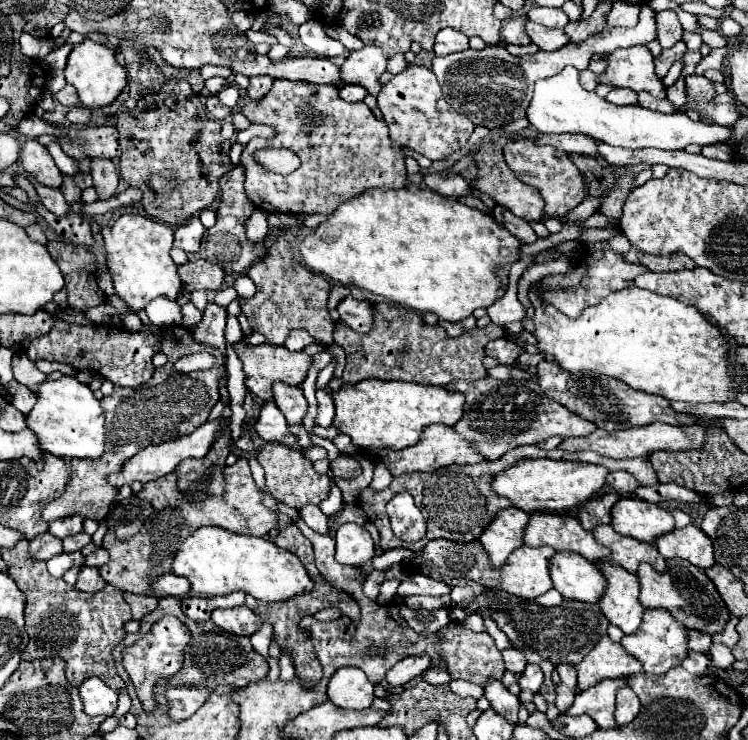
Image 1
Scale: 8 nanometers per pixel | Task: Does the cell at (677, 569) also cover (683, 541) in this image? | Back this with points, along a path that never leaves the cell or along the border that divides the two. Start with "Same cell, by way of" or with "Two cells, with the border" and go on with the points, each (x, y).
Two cells, with the border (666, 559), (684, 559), (694, 564), (694, 566), (697, 566), (698, 568), (701, 568), (705, 571)

